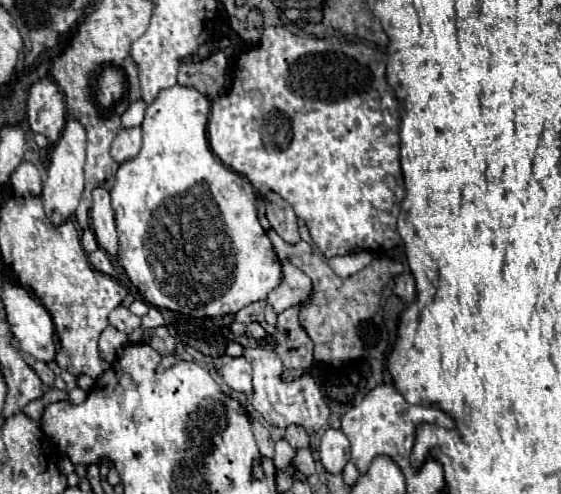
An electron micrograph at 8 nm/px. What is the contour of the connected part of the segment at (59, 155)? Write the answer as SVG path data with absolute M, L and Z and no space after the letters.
M68 119L60 141L52 147L50 165L48 165L48 179L46 179L44 191L42 191L44 213L52 225L66 223L74 215L74 211L80 203L80 197L84 191L84 145L86 145L84 127L78 121Z

